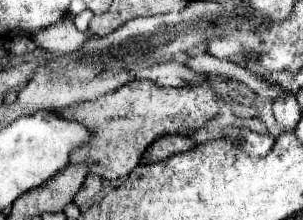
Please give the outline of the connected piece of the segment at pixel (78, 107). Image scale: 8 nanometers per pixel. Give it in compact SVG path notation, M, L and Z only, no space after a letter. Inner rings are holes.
M130 81L96 101L74 103L52 111L62 119L82 123L92 133L90 167L94 169L94 175L102 179L118 179L126 177L140 163L140 157L154 139L174 133L178 127L202 127L218 113L218 103L210 83L194 87L158 87L152 81Z

